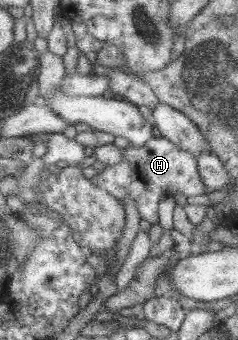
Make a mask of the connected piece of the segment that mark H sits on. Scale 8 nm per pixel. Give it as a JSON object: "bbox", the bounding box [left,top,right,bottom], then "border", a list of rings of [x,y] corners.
{"bbox":[91,137,206,224],"border":[[[151,137],[142,147],[130,147],[124,150],[123,160],[120,164],[106,166],[102,172],[91,179],[94,186],[105,190],[110,196],[119,200],[123,206],[123,200],[127,195],[133,198],[141,215],[151,224],[158,223],[158,205],[161,196],[172,196],[179,192],[187,198],[206,194],[206,188],[200,179],[197,158],[181,151],[173,142],[166,138]]]}

